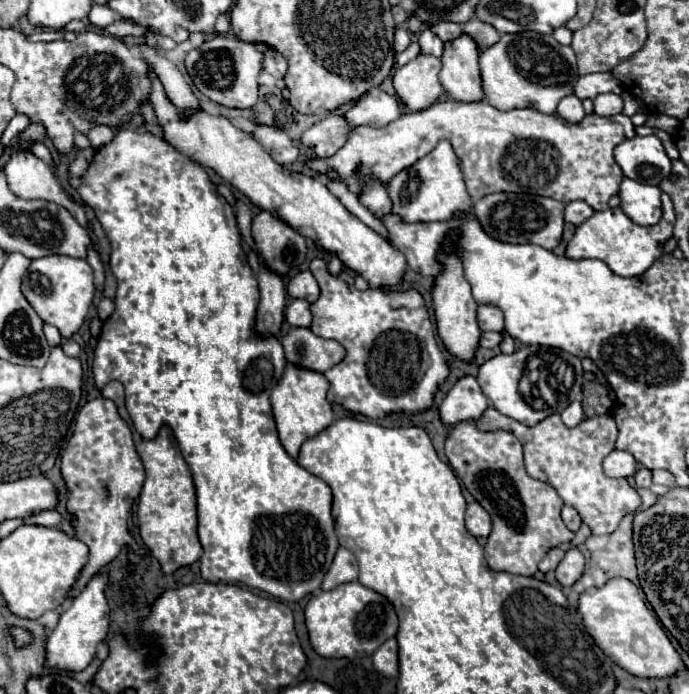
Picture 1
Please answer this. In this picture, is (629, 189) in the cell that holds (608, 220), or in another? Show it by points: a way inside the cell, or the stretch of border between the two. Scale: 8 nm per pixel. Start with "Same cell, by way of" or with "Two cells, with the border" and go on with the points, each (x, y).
Two cells, with the border (619, 206), (623, 213), (631, 221), (637, 223), (637, 225), (653, 226), (659, 223), (662, 218), (662, 192)

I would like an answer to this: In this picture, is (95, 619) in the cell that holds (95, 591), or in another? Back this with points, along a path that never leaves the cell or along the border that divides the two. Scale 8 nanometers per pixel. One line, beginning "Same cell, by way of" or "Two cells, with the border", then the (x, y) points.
Same cell, by way of (101, 606)

